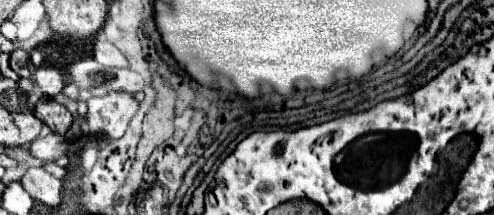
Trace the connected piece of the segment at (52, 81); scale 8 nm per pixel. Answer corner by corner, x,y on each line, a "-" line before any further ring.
38,67
36,75
34,75
34,81
42,89
42,93
54,97
66,87
68,77
56,67

